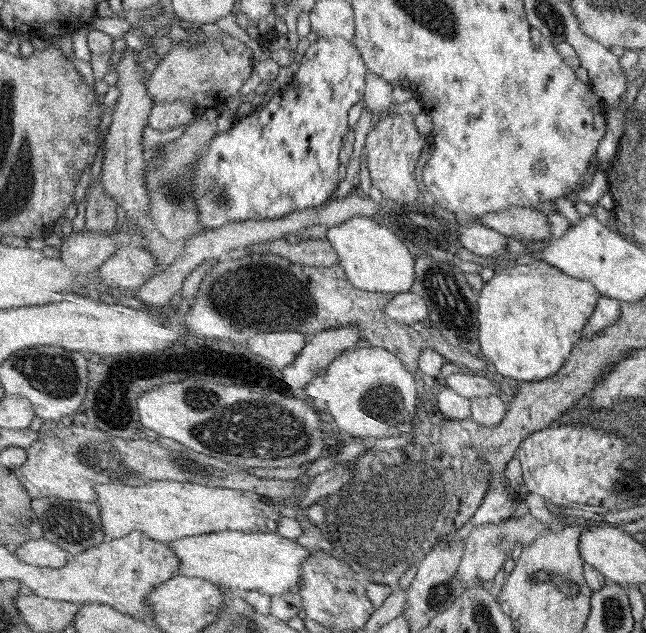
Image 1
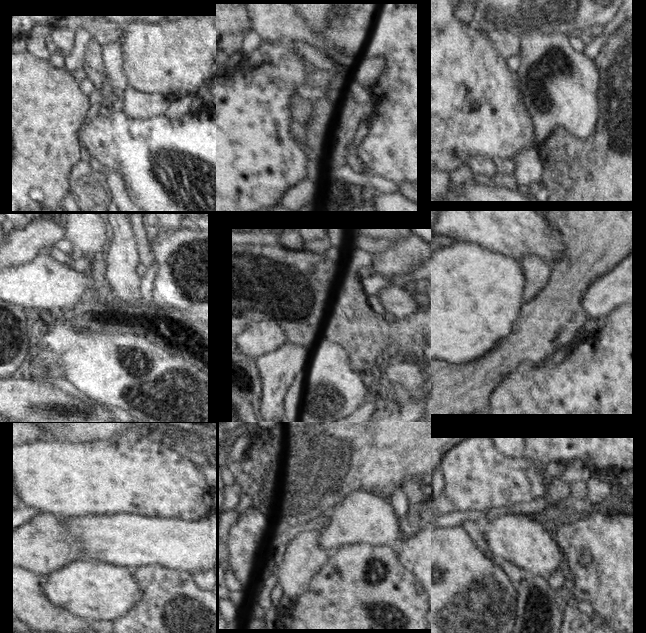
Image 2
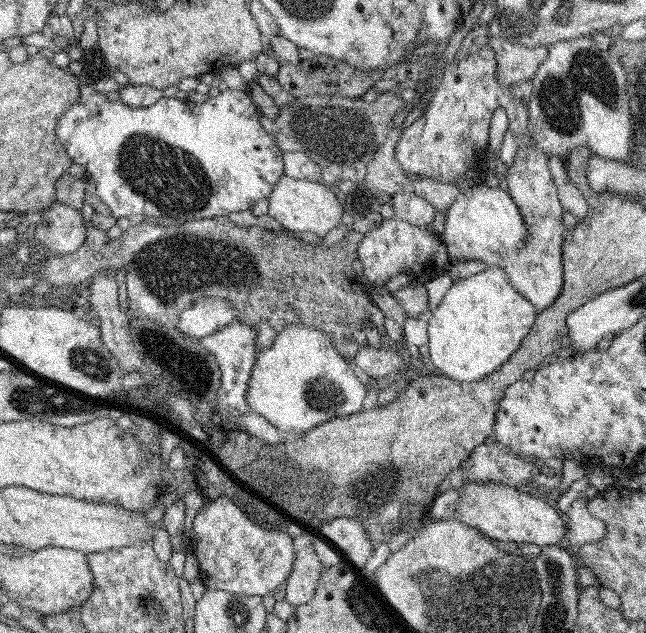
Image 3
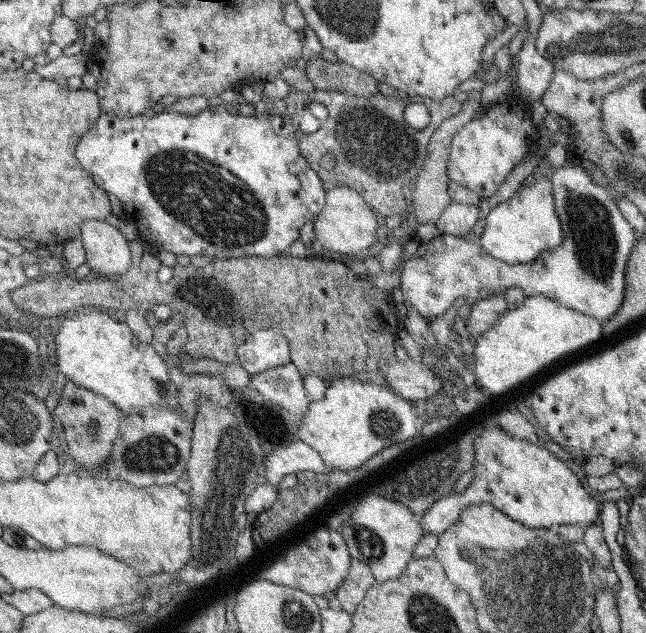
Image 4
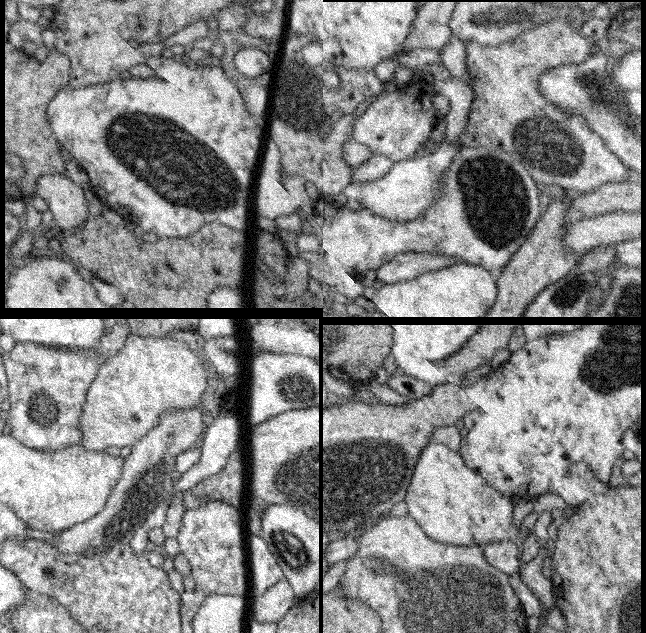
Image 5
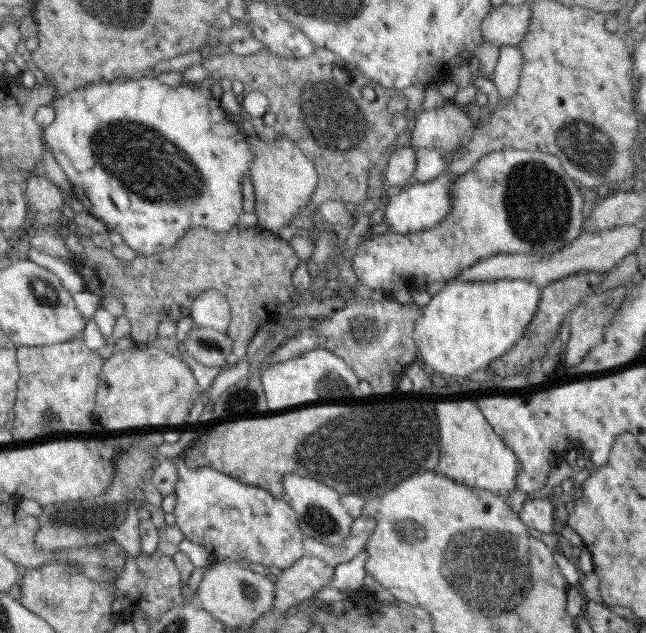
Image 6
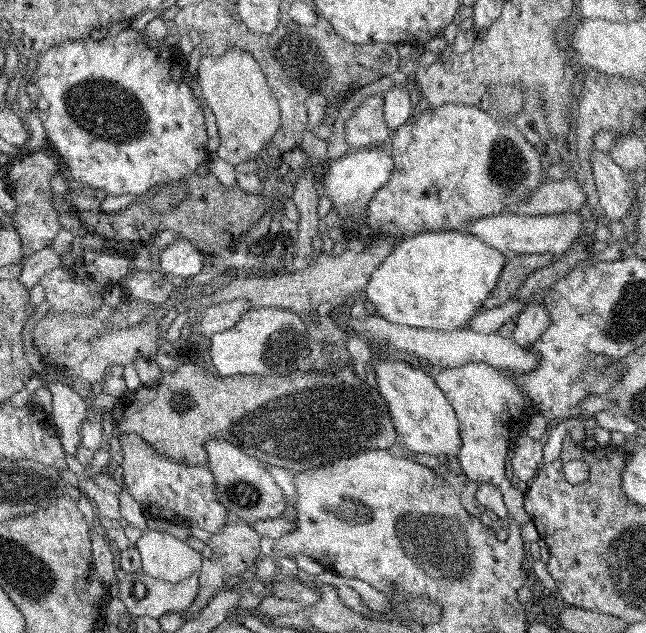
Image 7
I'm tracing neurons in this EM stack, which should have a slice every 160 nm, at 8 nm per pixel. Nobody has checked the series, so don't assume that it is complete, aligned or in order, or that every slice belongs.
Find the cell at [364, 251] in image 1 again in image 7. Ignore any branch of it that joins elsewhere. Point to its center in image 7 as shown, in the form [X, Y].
[246, 110]

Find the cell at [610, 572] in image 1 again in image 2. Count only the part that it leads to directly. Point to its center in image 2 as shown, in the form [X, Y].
[518, 540]

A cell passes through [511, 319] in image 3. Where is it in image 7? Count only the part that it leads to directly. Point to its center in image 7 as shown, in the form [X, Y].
[433, 283]

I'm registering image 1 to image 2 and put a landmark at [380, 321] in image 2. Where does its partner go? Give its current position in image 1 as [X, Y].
[411, 323]

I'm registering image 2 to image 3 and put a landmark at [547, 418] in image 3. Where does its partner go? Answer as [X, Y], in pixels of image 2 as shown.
[534, 408]

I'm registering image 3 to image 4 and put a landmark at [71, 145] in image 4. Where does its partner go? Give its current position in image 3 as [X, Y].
[40, 122]

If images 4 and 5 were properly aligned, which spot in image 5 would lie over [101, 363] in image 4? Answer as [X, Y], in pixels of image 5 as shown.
[61, 332]

